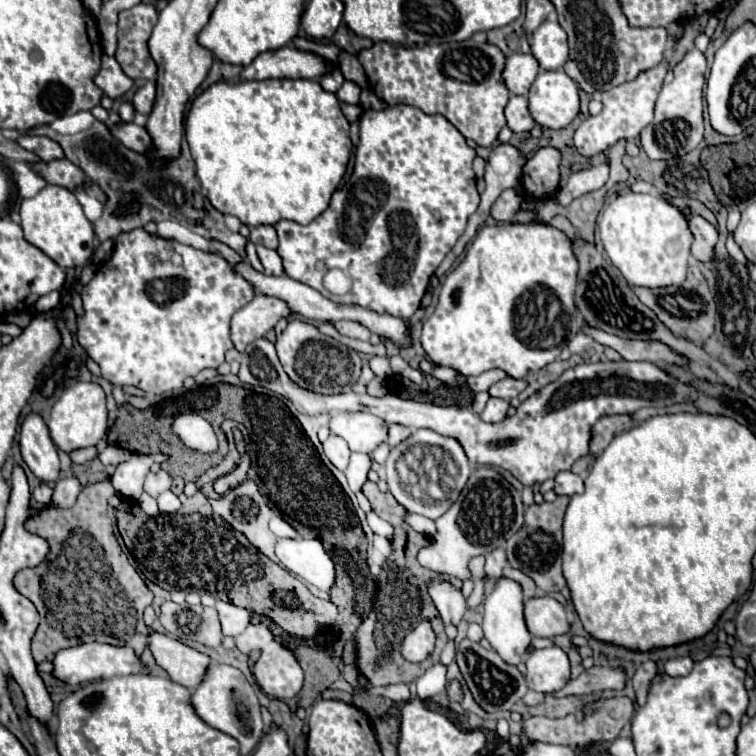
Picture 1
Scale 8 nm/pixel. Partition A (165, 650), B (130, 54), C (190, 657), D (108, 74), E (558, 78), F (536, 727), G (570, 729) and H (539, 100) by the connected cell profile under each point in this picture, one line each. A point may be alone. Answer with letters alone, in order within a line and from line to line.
A C
B
D
E H
F G

